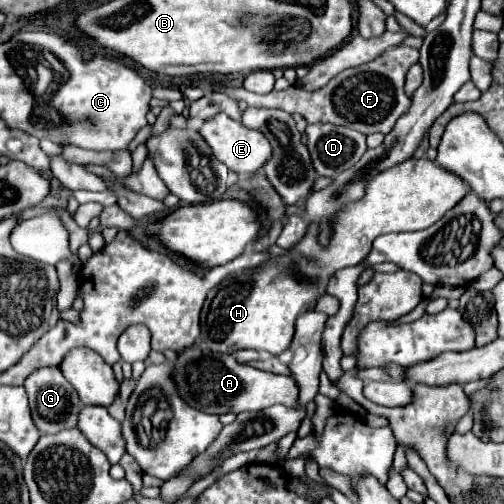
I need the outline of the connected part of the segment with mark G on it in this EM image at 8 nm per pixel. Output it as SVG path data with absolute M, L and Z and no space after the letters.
M48 366L48 368L36 370L34 374L30 374L26 378L24 388L30 398L32 420L34 420L36 428L40 430L40 434L58 434L60 430L76 428L78 414L84 404L80 402L80 398L76 398L76 390L72 390L72 386L68 386L68 380L64 378L64 374L60 374L58 366Z

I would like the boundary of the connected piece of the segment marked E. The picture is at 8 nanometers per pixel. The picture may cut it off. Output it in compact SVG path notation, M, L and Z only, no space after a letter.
M216 114L216 118L206 120L200 134L210 144L216 158L222 164L226 164L228 170L232 170L232 172L236 172L240 176L256 174L264 166L264 162L268 162L268 158L272 158L272 146L268 142L268 138L264 134L260 134L260 130L246 128L244 124L228 118L226 114Z

